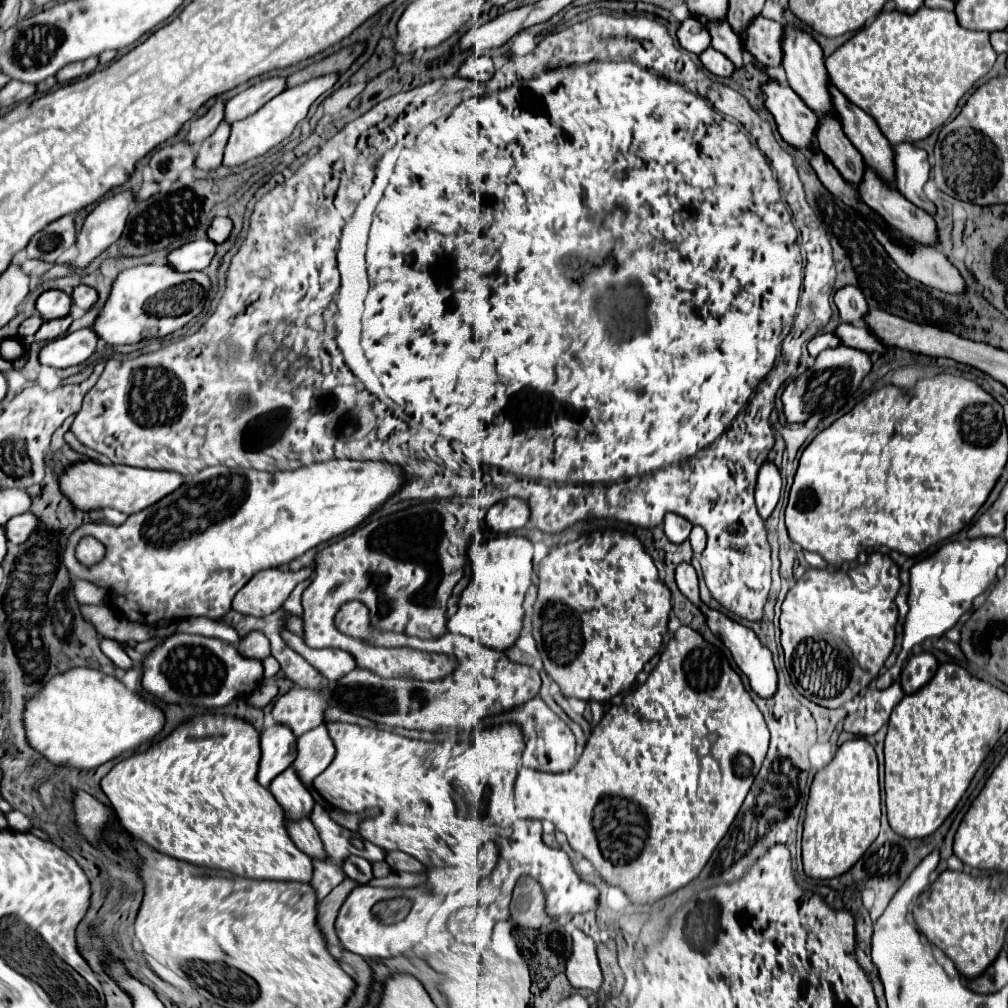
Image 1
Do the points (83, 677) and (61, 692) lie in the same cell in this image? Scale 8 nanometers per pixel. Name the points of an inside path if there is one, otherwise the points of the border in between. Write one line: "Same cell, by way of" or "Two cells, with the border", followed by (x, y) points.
Same cell, by way of (64, 695)

